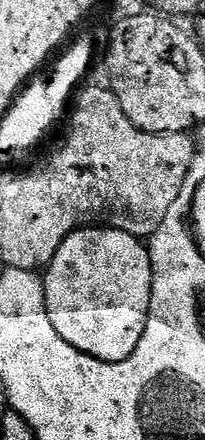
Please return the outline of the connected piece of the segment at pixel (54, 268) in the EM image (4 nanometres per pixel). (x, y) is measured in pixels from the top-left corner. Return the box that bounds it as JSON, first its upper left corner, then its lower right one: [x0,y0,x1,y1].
[42,228,152,362]

